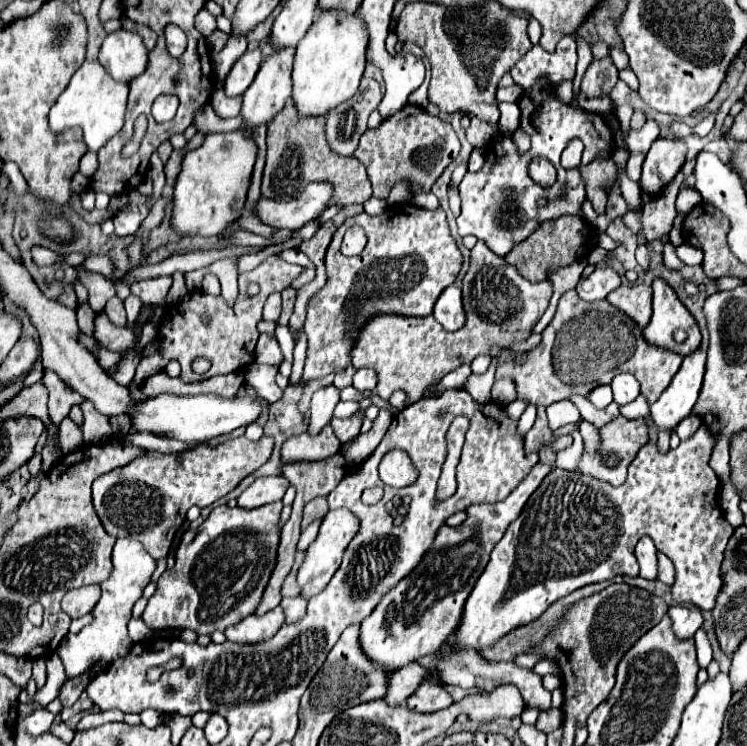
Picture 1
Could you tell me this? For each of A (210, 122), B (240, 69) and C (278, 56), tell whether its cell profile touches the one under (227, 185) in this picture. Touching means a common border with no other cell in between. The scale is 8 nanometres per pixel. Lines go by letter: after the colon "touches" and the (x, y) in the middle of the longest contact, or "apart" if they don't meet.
A: touches (223, 132)
B: apart
C: touches (244, 133)

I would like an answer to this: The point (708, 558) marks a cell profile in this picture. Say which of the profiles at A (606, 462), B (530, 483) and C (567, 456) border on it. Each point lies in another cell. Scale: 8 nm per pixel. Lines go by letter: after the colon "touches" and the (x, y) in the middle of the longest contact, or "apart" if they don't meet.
A: touches (626, 471)
B: touches (491, 552)
C: touches (566, 469)

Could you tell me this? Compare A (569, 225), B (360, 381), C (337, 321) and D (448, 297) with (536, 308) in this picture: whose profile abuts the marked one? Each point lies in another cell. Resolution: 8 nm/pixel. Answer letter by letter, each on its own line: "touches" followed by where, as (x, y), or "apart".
A: touches (521, 273)
B: touches (376, 374)
C: touches (375, 315)
D: touches (464, 316)

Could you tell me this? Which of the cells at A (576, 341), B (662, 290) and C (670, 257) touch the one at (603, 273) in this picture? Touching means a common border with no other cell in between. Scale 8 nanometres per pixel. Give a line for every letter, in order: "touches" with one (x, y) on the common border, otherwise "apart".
A: touches (585, 300)
B: apart
C: apart

